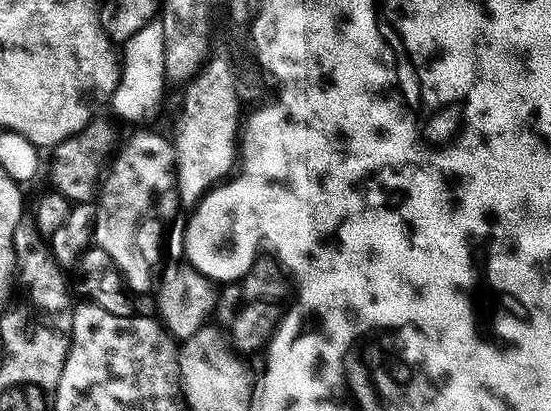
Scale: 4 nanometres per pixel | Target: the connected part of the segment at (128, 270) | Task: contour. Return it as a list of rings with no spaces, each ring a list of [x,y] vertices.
[[[140,127],[128,137],[128,142],[120,149],[120,154],[110,161],[112,170],[103,178],[104,194],[100,197],[100,205],[96,209],[94,222],[94,241],[99,249],[106,251],[110,259],[118,267],[124,277],[124,283],[133,294],[139,295],[153,288],[152,261],[156,261],[164,253],[164,240],[168,237],[168,221],[176,217],[178,202],[176,199],[176,163],[172,159],[172,143],[167,136],[151,133],[151,128]]]

